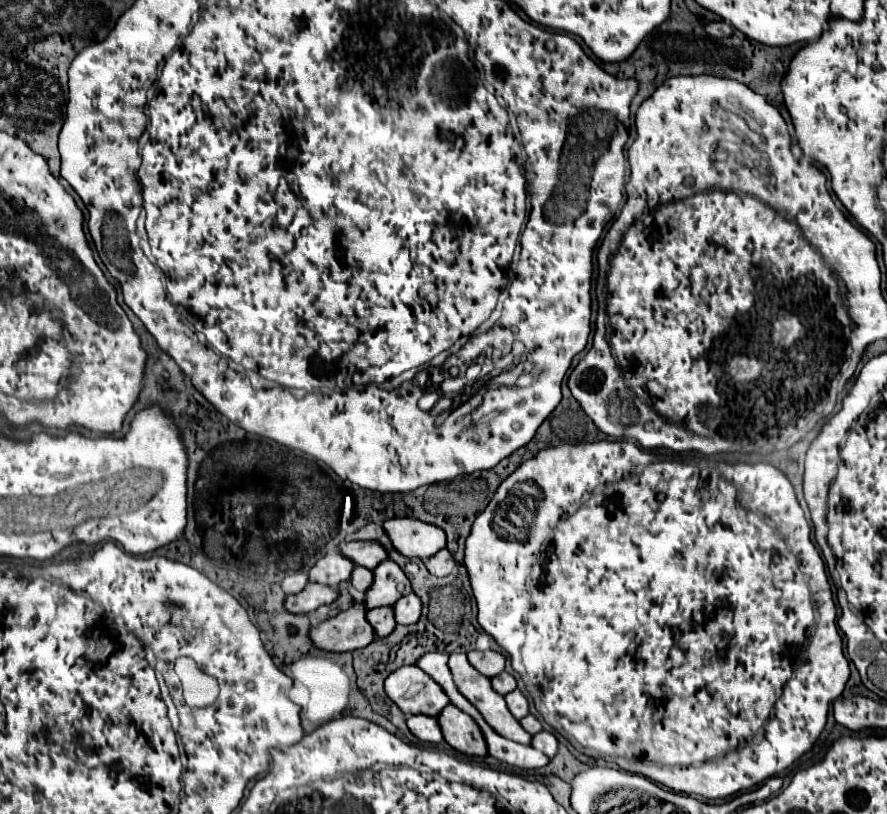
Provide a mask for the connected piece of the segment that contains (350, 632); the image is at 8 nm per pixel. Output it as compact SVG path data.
M355 601L349 609L341 611L339 615L323 621L321 625L317 627L311 627L311 641L319 647L319 649L325 649L325 651L355 651L355 649L363 649L367 647L369 643L375 641L375 629L373 625L367 621L367 607L361 601Z

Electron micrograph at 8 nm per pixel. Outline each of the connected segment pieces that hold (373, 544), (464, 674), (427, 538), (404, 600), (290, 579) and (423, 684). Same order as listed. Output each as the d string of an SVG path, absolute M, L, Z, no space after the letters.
M351 541L347 545L341 545L339 551L349 559L353 559L355 565L363 565L371 569L375 569L381 561L389 559L387 549L377 541Z
M451 653L449 667L453 671L453 679L457 687L463 691L467 699L485 715L487 723L503 737L517 743L531 743L531 735L519 725L519 721L507 709L503 695L499 695L491 687L491 679L481 675L469 661L465 653Z
M395 517L385 521L383 527L389 533L393 547L401 551L405 557L429 559L447 545L447 535L441 527L419 521L419 519Z
M415 593L401 597L395 603L395 619L401 625L417 623L421 619L421 599Z
M297 571L297 573L287 573L285 579L281 581L281 587L287 595L293 595L293 593L301 593L305 587L309 585L309 575L304 571Z
M399 667L385 679L385 693L405 715L431 715L439 713L451 703L443 687L433 681L421 667Z

